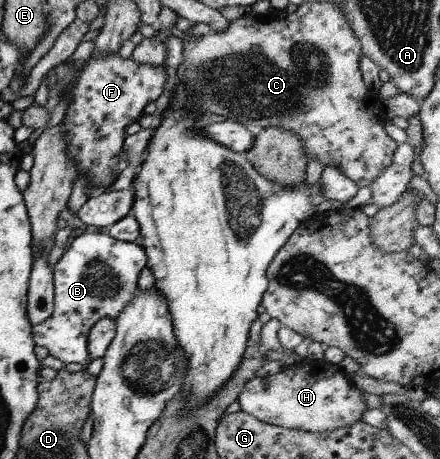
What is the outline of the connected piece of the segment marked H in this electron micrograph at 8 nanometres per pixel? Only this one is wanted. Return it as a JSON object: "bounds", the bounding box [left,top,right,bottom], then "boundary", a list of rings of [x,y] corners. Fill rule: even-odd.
{"bounds":[236,362,367,433],"boundary":[[[298,362],[285,366],[271,376],[256,376],[247,380],[236,400],[241,411],[261,422],[289,430],[322,433],[359,422],[361,414],[367,410],[365,395],[336,368]]]}

